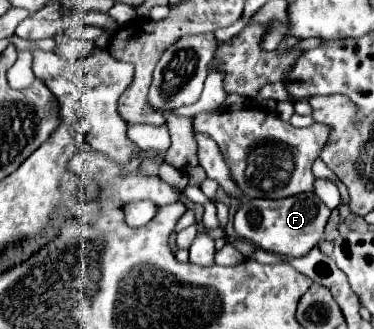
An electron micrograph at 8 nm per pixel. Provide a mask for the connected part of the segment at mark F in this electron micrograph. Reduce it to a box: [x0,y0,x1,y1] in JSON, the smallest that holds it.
[235,193,329,259]

